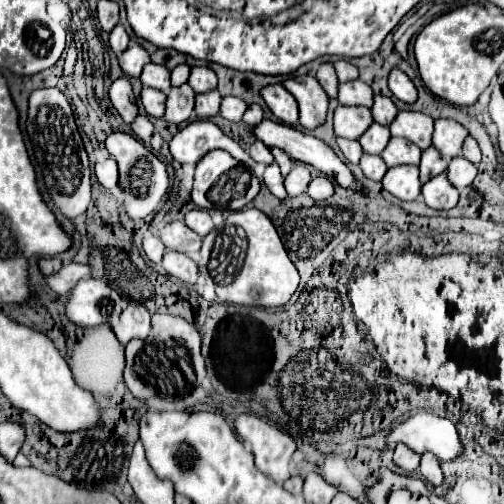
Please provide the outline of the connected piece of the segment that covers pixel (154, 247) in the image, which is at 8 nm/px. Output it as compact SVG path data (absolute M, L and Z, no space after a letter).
M149 235L149 237L145 237L145 239L143 239L143 251L145 251L145 255L147 255L147 259L149 259L149 261L159 263L159 261L161 261L161 257L163 257L165 245L161 243L161 239L159 239L159 237Z

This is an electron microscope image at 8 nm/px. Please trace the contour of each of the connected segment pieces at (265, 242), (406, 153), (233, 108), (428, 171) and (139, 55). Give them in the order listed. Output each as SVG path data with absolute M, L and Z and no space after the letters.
M259 209L233 211L223 227L213 229L203 239L199 273L213 281L221 301L265 309L285 305L299 285L299 271L289 259L275 225Z
M391 137L387 149L381 153L383 161L389 167L397 167L397 165L419 165L421 161L421 149L417 145L413 145L407 139L399 139L399 137Z
M225 97L223 103L221 103L221 117L225 117L227 121L233 121L233 123L239 123L243 113L247 111L247 103L239 97Z
M435 147L423 151L423 161L419 165L419 169L421 169L421 183L427 183L433 177L445 173L447 171L447 163L449 161Z
M133 43L127 47L127 51L123 51L119 55L119 65L123 69L125 75L129 77L139 77L143 67L149 63L149 53L139 45L139 43Z

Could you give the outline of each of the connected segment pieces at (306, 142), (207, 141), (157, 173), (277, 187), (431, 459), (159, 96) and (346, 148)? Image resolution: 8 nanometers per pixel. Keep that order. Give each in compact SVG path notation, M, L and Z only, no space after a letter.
M265 119L265 121L259 123L257 127L253 127L253 135L255 135L257 139L265 141L267 147L279 147L279 149L283 149L287 155L291 155L295 161L301 161L301 163L305 163L305 165L311 165L311 167L315 167L317 171L321 171L323 175L333 177L335 183L339 183L343 189L351 189L351 191L355 191L355 193L363 193L365 187L361 185L361 181L355 179L355 175L349 171L349 167L347 167L347 165L335 155L335 151L333 151L327 143L323 143L321 139L317 139L317 137L313 137L313 135L307 135L307 133L303 133L303 131L291 127L291 125L275 123L275 121L269 121L269 119Z
M191 121L187 127L175 133L175 137L169 143L171 157L179 163L195 165L205 153L213 149L223 149L231 153L237 161L255 167L255 161L249 157L249 153L235 143L231 137L227 137L215 123L211 121Z
M111 133L105 145L111 157L115 157L115 161L119 163L119 173L121 173L119 185L125 189L125 209L129 217L143 219L151 215L171 187L165 163L161 163L147 147L143 147L133 135L127 135L127 133Z
M271 163L271 165L265 169L265 173L263 173L263 181L265 181L267 189L269 189L275 197L279 197L279 199L285 199L285 197L287 197L285 185L283 185L283 175L281 175L281 171L279 171L279 165Z
M423 453L421 465L419 465L419 473L421 473L423 479L425 479L429 485L433 485L433 487L437 487L437 485L443 483L443 473L441 473L439 461L437 461L437 457L435 457L433 453Z
M143 87L141 103L151 117L163 117L165 115L165 101L167 101L167 95L163 91Z
M337 139L337 145L339 145L339 149L343 151L343 155L347 157L347 161L351 161L353 165L357 165L359 163L359 159L361 159L361 155L363 155L363 147L361 147L361 143L359 141L351 141L351 139Z

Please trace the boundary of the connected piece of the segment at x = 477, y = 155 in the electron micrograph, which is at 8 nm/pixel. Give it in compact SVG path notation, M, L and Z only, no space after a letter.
M467 137L467 141L463 143L463 157L469 159L471 163L479 165L479 161L481 161L481 149L479 149L479 145L477 145L477 141L473 137Z

